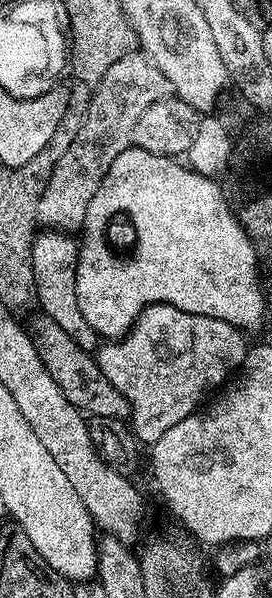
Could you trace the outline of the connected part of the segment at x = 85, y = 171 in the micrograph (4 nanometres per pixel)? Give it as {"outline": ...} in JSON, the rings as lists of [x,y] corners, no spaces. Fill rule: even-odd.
{"outline":[[[128,51],[109,68],[91,95],[77,137],[66,142],[61,159],[57,159],[37,203],[35,220],[44,230],[70,234],[75,231],[71,229],[78,230],[82,226],[89,199],[100,189],[101,179],[111,172],[113,159],[117,159],[121,151],[132,148],[133,126],[145,107],[164,96],[163,89],[165,93],[163,75],[138,51]]]}

